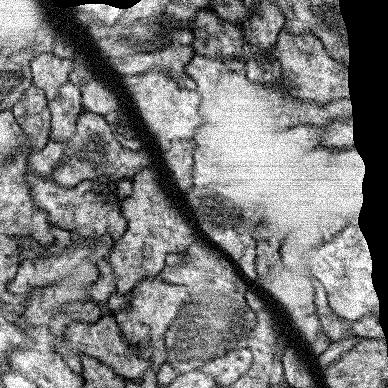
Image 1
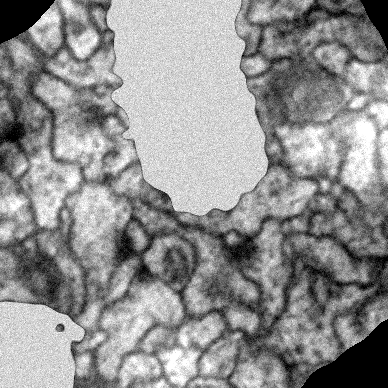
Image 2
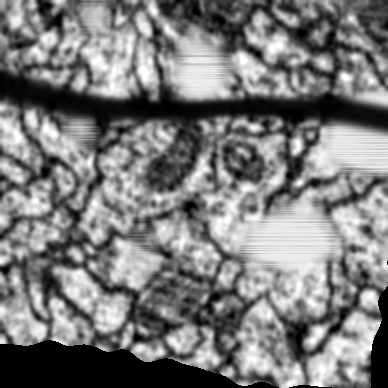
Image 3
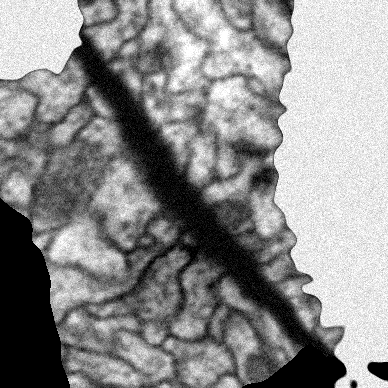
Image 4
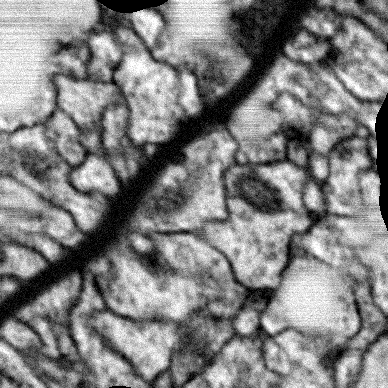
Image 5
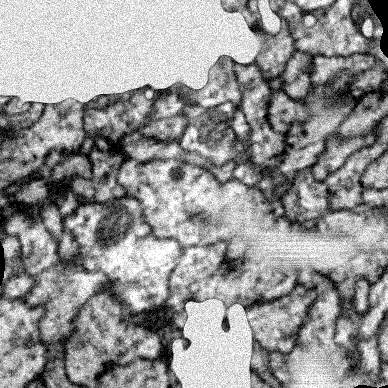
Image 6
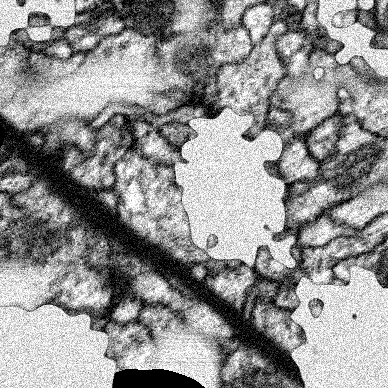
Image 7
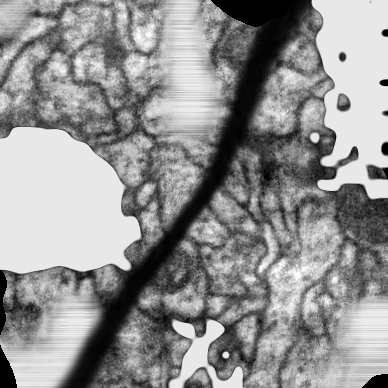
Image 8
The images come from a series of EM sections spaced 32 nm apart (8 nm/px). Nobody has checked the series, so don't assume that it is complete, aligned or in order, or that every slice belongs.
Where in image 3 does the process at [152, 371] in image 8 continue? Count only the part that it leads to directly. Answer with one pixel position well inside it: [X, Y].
[360, 180]

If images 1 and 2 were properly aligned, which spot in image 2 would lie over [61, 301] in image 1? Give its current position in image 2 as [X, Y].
[354, 231]

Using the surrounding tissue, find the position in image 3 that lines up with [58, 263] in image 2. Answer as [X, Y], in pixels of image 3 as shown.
[200, 33]

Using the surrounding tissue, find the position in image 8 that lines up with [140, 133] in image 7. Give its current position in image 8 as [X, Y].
[245, 225]

